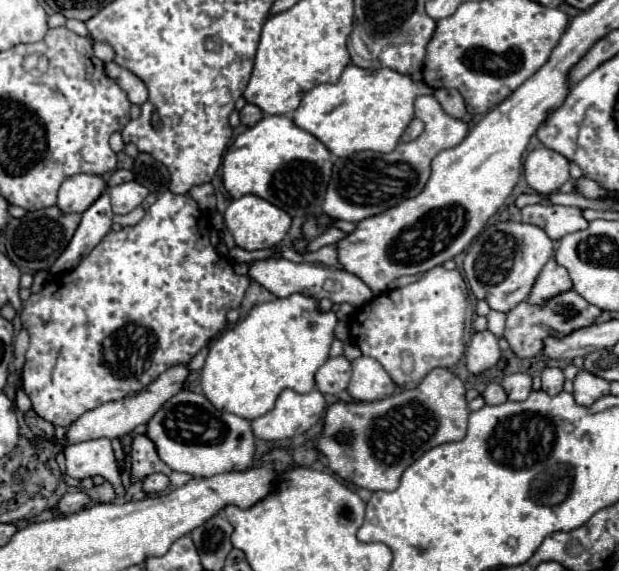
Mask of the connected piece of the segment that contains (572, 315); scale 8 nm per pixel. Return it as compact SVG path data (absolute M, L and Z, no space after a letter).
M575 290L561 292L553 298L549 298L545 304L531 304L521 302L511 312L507 312L507 324L505 324L505 340L509 342L513 354L517 358L535 358L543 352L543 340L549 336L565 338L571 332L591 326L601 316L601 310L593 304L589 304L585 298L581 298Z

